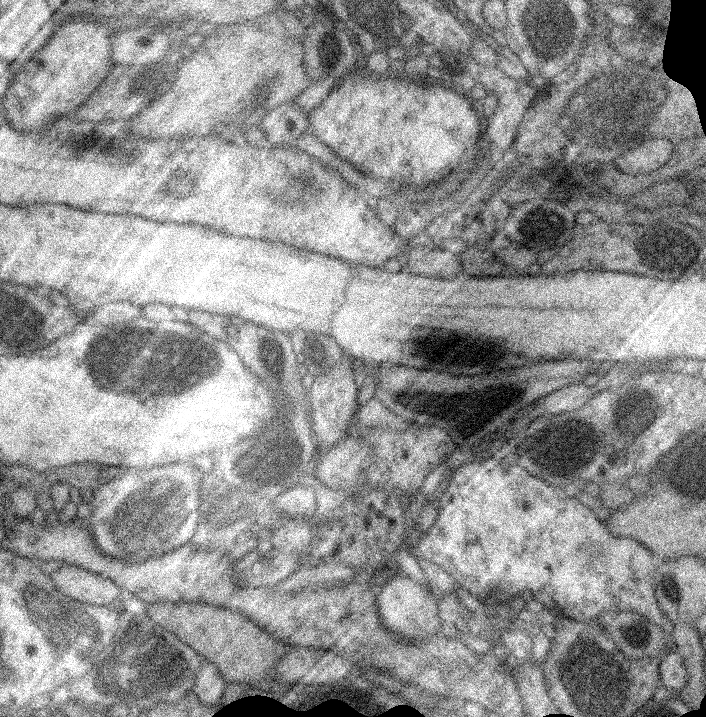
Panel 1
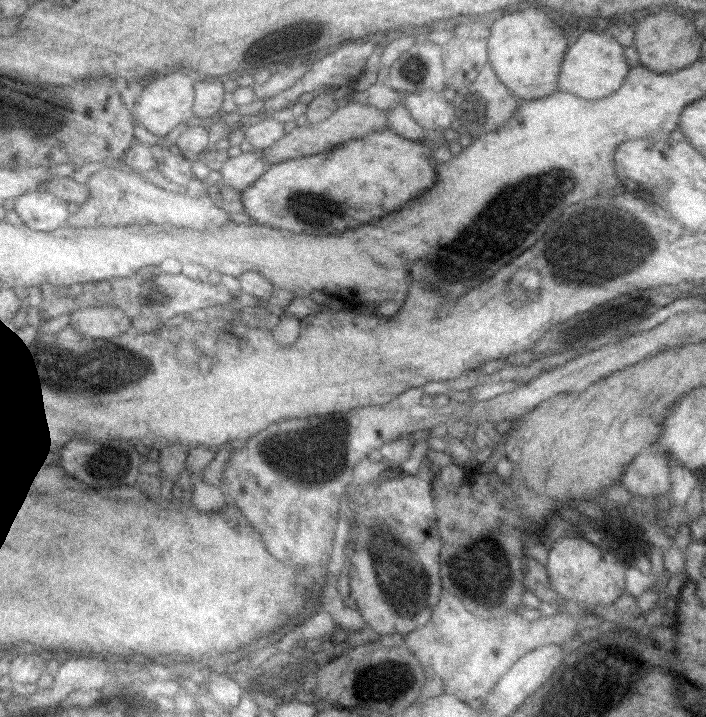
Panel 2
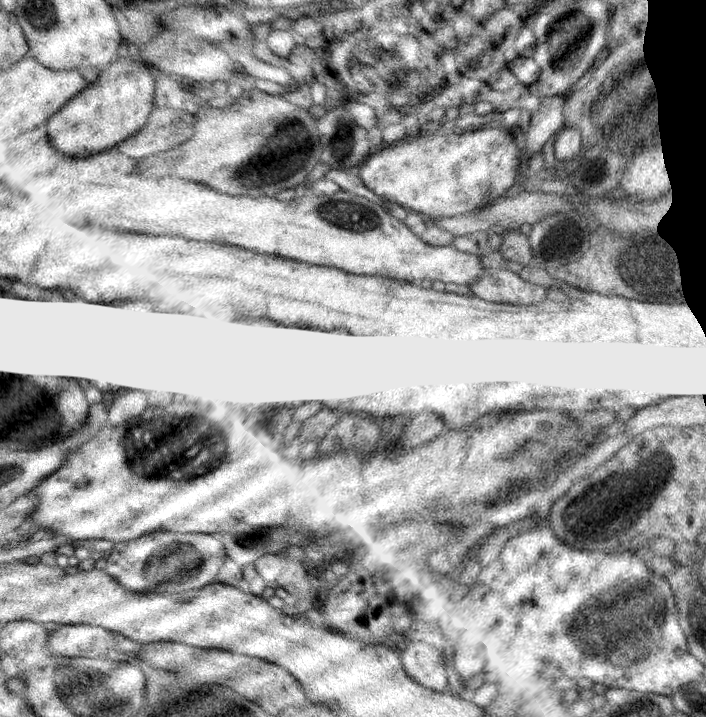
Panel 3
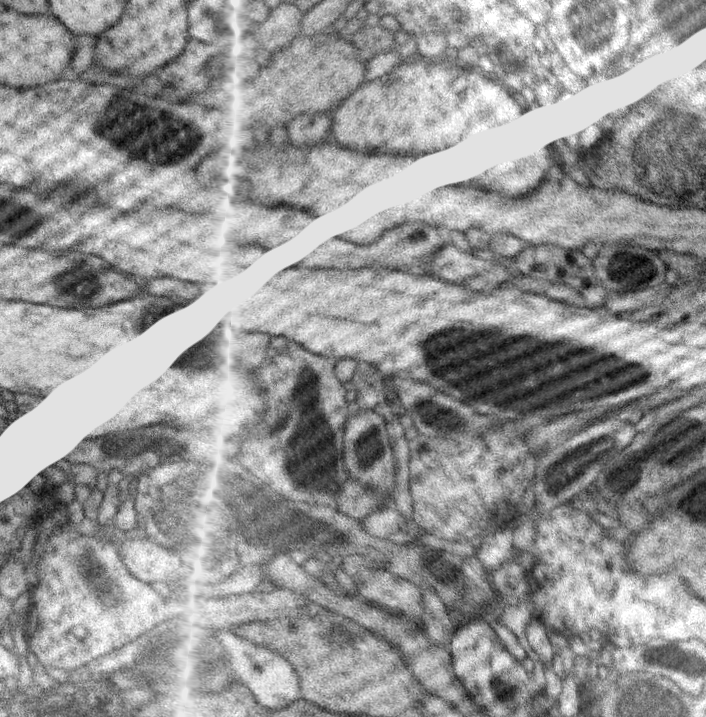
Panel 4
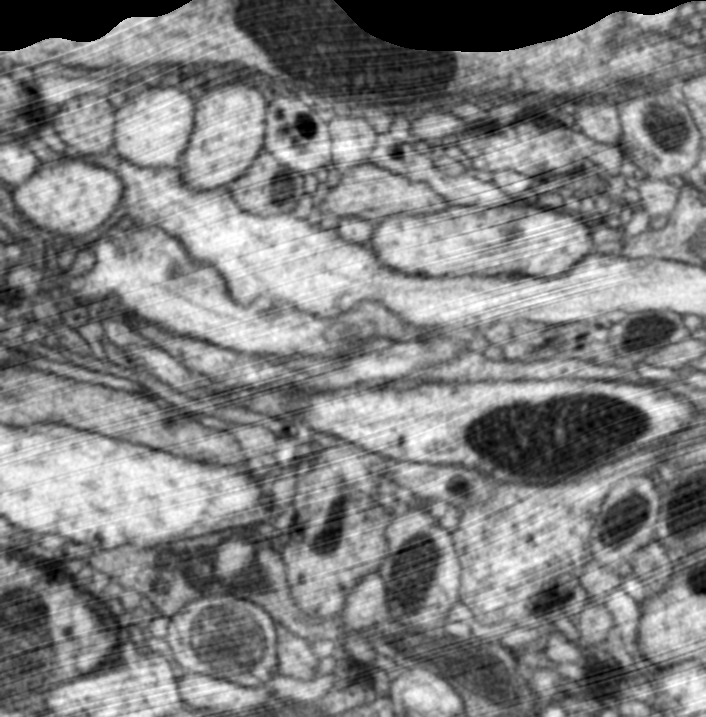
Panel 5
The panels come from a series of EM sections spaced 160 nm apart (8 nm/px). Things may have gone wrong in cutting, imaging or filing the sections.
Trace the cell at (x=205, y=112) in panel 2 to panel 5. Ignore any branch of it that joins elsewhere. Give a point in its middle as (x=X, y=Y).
(x=599, y=123)

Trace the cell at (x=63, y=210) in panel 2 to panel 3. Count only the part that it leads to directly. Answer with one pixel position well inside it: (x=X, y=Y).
(x=654, y=173)

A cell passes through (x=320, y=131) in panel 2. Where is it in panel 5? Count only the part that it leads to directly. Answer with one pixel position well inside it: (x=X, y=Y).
(x=365, y=191)

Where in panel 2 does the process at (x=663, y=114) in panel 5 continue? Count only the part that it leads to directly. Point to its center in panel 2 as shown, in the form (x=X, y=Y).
(x=169, y=102)

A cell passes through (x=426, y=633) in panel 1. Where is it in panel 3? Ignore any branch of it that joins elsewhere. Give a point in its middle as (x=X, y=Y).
(x=424, y=667)

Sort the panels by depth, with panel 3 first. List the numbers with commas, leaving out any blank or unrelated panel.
3, 1, 4, 5, 2

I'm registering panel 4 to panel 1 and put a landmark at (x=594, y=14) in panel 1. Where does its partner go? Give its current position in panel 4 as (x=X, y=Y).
(x=635, y=29)

